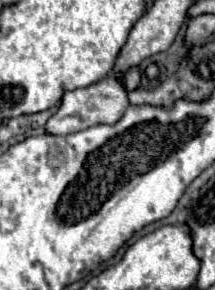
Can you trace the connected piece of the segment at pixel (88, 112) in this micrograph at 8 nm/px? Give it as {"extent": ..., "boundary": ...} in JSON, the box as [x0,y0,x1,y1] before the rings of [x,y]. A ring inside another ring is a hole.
{"extent":[46,74,130,134],"boundary":[[[108,74],[96,84],[90,84],[86,88],[76,88],[72,92],[66,92],[62,96],[62,106],[58,112],[46,122],[46,132],[50,134],[72,134],[78,130],[86,130],[96,124],[116,124],[122,118],[122,112],[130,106],[128,92],[120,76]]]}

